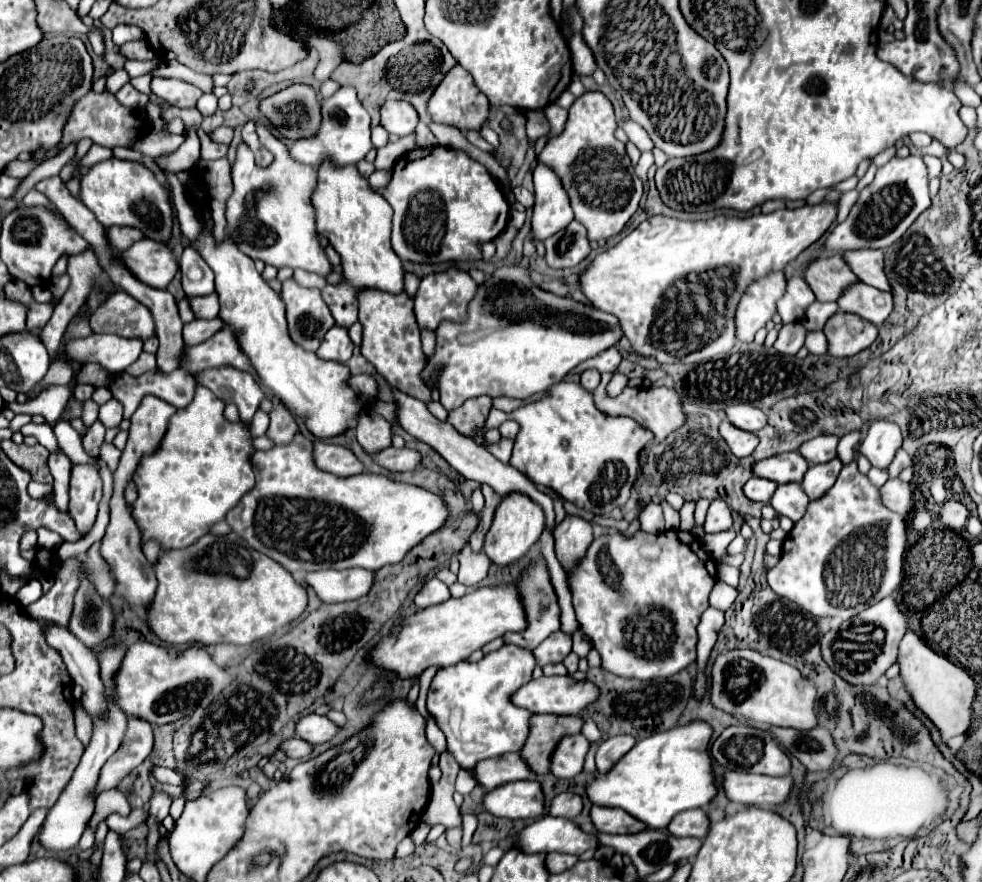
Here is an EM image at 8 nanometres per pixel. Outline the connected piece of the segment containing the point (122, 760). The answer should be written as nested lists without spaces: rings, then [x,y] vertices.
[[[129,718],[127,732],[119,750],[105,762],[99,776],[99,790],[115,788],[135,766],[139,766],[153,748],[153,726],[145,720]]]

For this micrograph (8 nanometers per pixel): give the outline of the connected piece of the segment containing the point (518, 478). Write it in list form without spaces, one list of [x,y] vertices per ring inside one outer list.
[[[393,390],[395,394],[395,402],[399,404],[399,420],[401,420],[401,426],[405,428],[405,432],[409,432],[413,438],[429,444],[433,450],[437,450],[461,476],[465,476],[467,480],[475,480],[475,482],[481,482],[481,484],[489,484],[499,496],[503,496],[505,492],[513,492],[513,490],[519,490],[527,496],[531,496],[545,512],[545,518],[547,518],[547,524],[553,528],[553,520],[555,520],[555,514],[553,514],[553,500],[545,494],[541,494],[533,484],[531,480],[521,474],[517,468],[509,466],[509,464],[503,464],[499,462],[495,456],[491,456],[487,450],[483,450],[481,446],[477,446],[471,438],[459,434],[451,424],[447,422],[441,422],[437,420],[429,410],[427,406],[421,402],[421,400],[415,400],[399,390]]]

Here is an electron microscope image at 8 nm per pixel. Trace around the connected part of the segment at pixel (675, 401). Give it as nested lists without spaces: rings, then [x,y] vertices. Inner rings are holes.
[[[602,373],[601,382],[599,386],[593,390],[593,398],[595,398],[595,406],[603,412],[603,414],[609,414],[609,416],[629,416],[633,418],[635,422],[639,422],[643,428],[651,430],[655,434],[655,440],[663,440],[669,432],[673,432],[675,428],[683,426],[683,420],[685,420],[685,412],[681,408],[681,400],[679,400],[679,394],[673,390],[673,388],[665,388],[665,386],[651,386],[651,388],[625,388],[619,396],[615,398],[609,398],[605,396],[605,386],[608,385],[611,380],[612,373]]]

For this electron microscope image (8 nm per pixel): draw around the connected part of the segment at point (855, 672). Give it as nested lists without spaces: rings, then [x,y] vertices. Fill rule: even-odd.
[[[889,596],[843,622],[837,632],[831,630],[823,634],[819,640],[821,656],[827,666],[845,682],[853,686],[869,686],[875,684],[889,666],[895,664],[903,632],[907,632],[907,614],[897,606],[895,598]],[[877,630],[883,632],[883,638],[877,638]]]

